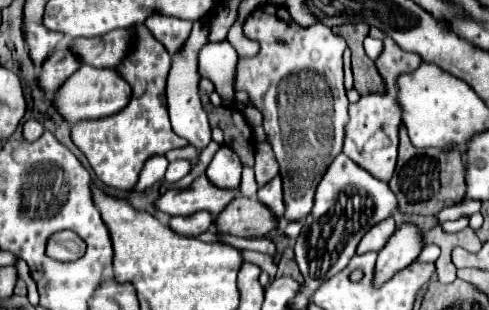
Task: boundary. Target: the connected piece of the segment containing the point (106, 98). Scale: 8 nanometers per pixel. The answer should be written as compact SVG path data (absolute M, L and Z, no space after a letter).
M82 65L58 89L58 93L52 99L52 105L68 123L78 123L82 119L100 119L122 111L128 105L130 95L132 95L130 85L114 69L98 69Z

